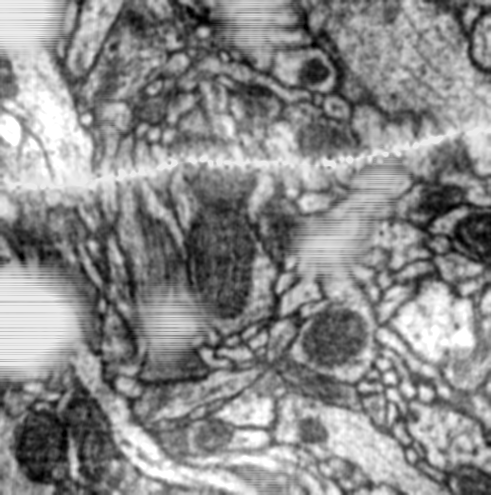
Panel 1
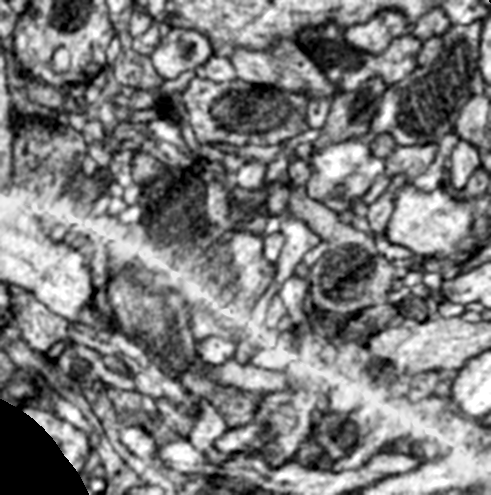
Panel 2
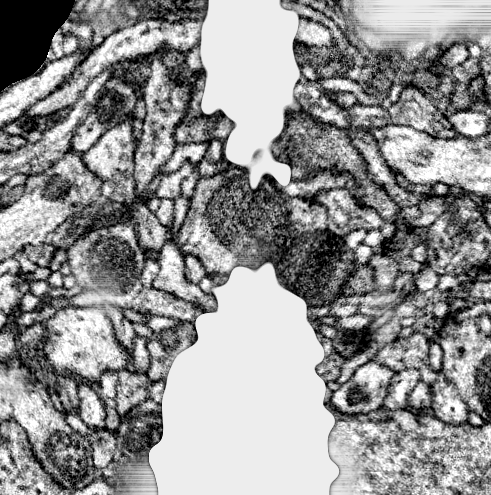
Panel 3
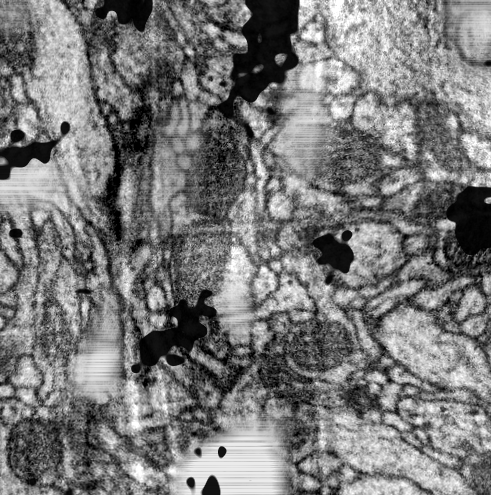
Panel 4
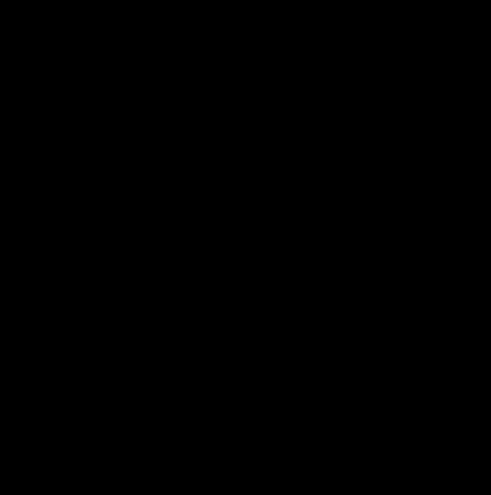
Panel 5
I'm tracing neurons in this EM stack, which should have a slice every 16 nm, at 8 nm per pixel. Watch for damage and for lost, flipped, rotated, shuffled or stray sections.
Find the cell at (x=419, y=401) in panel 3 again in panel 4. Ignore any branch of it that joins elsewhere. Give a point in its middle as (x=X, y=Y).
(x=315, y=33)

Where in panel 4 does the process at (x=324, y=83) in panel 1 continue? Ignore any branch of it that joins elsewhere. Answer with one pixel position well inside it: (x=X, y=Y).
(x=328, y=76)

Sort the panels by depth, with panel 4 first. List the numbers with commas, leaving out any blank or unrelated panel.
4, 2, 3, 1

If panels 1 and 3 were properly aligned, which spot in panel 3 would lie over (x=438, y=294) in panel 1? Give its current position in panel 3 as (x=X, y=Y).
(x=110, y=357)

